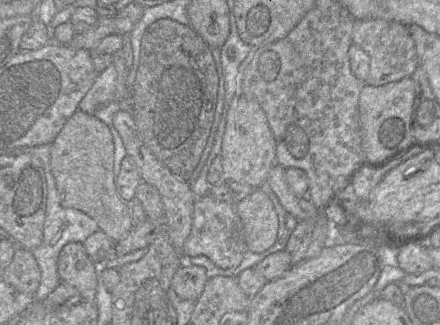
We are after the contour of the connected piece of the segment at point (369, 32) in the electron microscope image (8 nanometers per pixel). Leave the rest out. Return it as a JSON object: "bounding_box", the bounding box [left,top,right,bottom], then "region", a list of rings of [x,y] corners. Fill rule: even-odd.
{"bounding_box":[351,19,418,86],"region":[[[354,19],[351,36],[352,43],[360,46],[370,59],[365,84],[380,86],[405,77],[411,78],[418,66],[415,44],[408,26],[382,19]]]}

